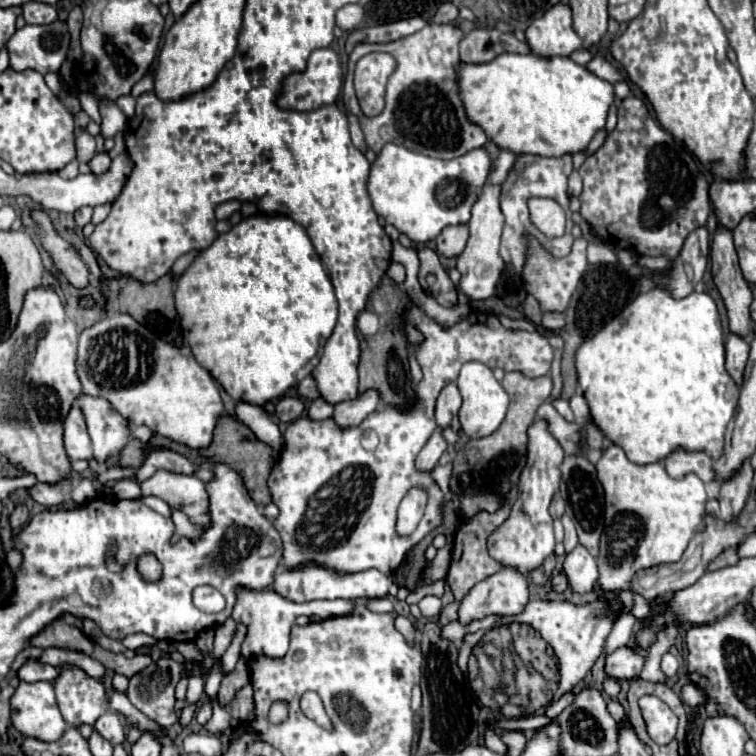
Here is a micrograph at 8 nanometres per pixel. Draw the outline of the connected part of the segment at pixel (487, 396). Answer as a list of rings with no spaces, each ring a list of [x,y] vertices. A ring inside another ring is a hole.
[[[475,360],[467,362],[467,364],[463,364],[463,368],[459,372],[457,388],[463,396],[463,404],[459,410],[459,422],[461,422],[463,432],[469,438],[485,438],[485,436],[493,434],[499,428],[499,424],[503,422],[507,406],[509,406],[509,396],[503,390],[503,386],[495,380],[493,370],[489,366],[485,366],[483,362],[475,362]]]

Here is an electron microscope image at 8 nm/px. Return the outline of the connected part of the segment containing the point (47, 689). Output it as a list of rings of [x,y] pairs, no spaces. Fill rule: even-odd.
[[[21,682],[11,696],[11,722],[23,734],[43,742],[55,742],[67,724],[57,708],[49,682]]]

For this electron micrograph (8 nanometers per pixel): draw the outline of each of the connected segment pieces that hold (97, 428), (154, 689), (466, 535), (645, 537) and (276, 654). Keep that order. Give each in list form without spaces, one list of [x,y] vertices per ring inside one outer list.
[[[81,394],[77,398],[77,404],[81,406],[87,422],[87,430],[93,442],[93,456],[97,460],[117,456],[131,438],[129,422],[117,414],[105,398]]]
[[[213,654],[205,656],[199,664],[195,664],[195,662],[191,662],[191,660],[175,662],[175,660],[169,658],[169,656],[161,656],[161,658],[153,660],[151,666],[147,666],[145,670],[141,670],[139,674],[135,674],[135,676],[129,680],[127,692],[131,692],[131,704],[133,704],[137,710],[141,710],[145,716],[149,716],[151,720],[155,720],[157,724],[161,724],[161,726],[165,726],[165,728],[171,726],[171,724],[175,724],[175,722],[177,722],[177,714],[175,714],[175,688],[177,688],[177,684],[179,684],[179,680],[181,680],[183,674],[185,674],[185,676],[191,676],[191,674],[193,674],[195,666],[199,666],[199,670],[201,670],[203,676],[209,676],[215,666],[217,666],[217,668],[221,670],[221,674],[225,676],[225,672],[223,672],[223,660],[221,660],[221,658],[215,658]]]
[[[505,496],[505,502],[501,506],[499,512],[495,514],[487,514],[487,512],[481,512],[477,514],[473,520],[463,520],[457,528],[457,536],[455,536],[455,544],[453,544],[453,556],[451,556],[451,566],[449,566],[449,572],[447,572],[447,586],[451,588],[455,600],[449,602],[441,614],[439,614],[439,624],[449,624],[453,620],[457,620],[457,610],[459,610],[459,602],[469,594],[469,590],[481,582],[481,580],[487,580],[491,574],[499,572],[503,568],[501,562],[495,562],[489,552],[487,552],[487,538],[507,520],[507,516],[510,514],[510,498]]]
[[[611,444],[601,460],[595,464],[597,478],[605,490],[605,532],[601,536],[601,554],[597,558],[599,564],[599,586],[603,592],[617,592],[617,590],[629,590],[631,588],[631,574],[635,574],[641,568],[651,568],[665,562],[677,562],[681,554],[685,552],[689,540],[697,532],[697,528],[703,522],[705,514],[705,484],[695,476],[687,474],[685,478],[677,480],[671,478],[661,462],[653,464],[635,464],[631,462],[625,452]]]
[[[239,590],[237,594],[237,606],[233,610],[233,620],[243,622],[247,626],[247,636],[243,640],[243,656],[267,656],[267,658],[283,658],[289,650],[289,638],[291,628],[295,626],[295,620],[301,614],[313,614],[319,618],[335,618],[345,616],[353,610],[353,604],[349,600],[315,600],[305,604],[295,604],[283,596],[279,596],[273,590],[265,592],[247,592]]]

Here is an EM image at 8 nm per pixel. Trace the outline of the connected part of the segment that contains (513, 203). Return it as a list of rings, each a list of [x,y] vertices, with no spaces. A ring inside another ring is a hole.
[[[521,154],[515,162],[513,172],[509,174],[509,178],[503,184],[501,190],[501,210],[505,214],[505,230],[503,230],[503,238],[501,238],[501,258],[507,264],[507,276],[511,282],[517,282],[521,268],[523,268],[523,258],[525,258],[525,232],[533,234],[553,256],[567,256],[571,250],[571,242],[573,236],[571,232],[565,232],[561,238],[553,238],[549,240],[547,236],[543,236],[531,222],[529,222],[529,198],[551,198],[555,202],[559,202],[563,206],[563,210],[567,212],[567,230],[571,230],[573,222],[571,222],[571,210],[569,210],[569,194],[567,194],[567,178],[573,172],[573,162],[571,162],[571,154],[559,156],[559,158],[545,158],[545,156],[533,156],[533,154]]]

